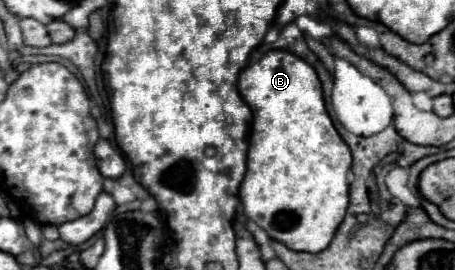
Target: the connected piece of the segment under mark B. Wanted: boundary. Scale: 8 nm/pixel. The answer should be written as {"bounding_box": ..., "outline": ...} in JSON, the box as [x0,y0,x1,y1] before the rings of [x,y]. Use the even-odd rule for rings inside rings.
{"bounding_box":[238,51,352,251],"outline":[[[268,51],[256,65],[250,65],[240,73],[238,91],[254,115],[248,147],[248,171],[238,191],[246,217],[262,227],[270,239],[280,241],[292,251],[324,251],[346,215],[352,155],[326,111],[316,71],[290,51]]]}

